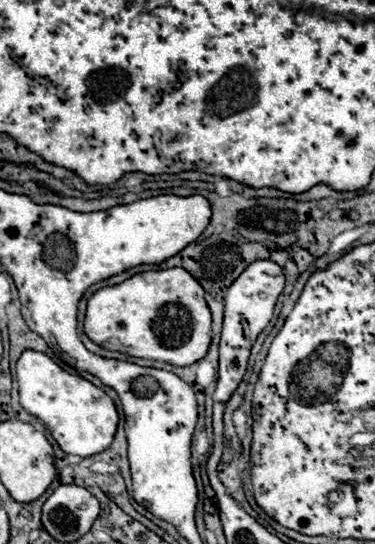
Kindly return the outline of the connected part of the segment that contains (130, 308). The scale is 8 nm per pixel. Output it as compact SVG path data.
M180 267L138 273L120 285L102 287L90 297L84 319L84 333L96 345L110 351L116 351L116 345L124 345L132 357L156 359L178 367L206 357L210 331L212 315L204 301L204 289Z

